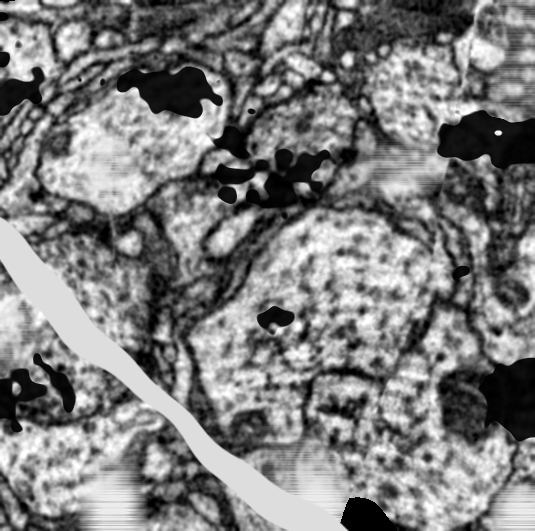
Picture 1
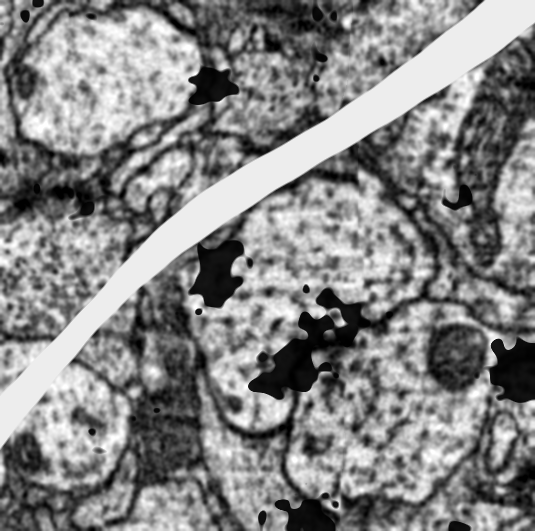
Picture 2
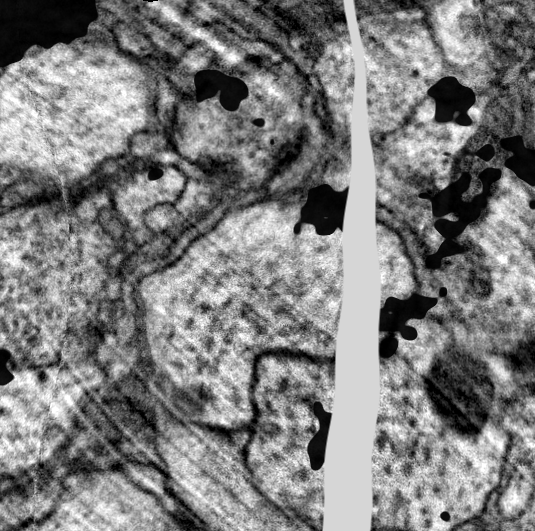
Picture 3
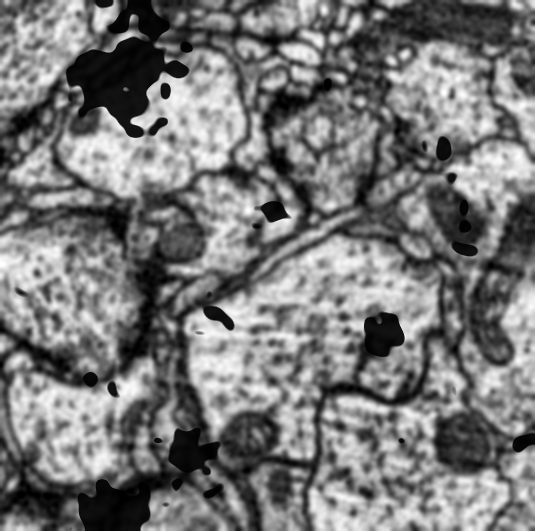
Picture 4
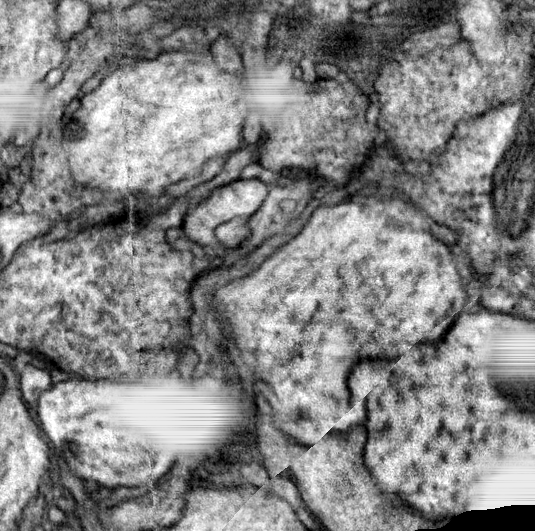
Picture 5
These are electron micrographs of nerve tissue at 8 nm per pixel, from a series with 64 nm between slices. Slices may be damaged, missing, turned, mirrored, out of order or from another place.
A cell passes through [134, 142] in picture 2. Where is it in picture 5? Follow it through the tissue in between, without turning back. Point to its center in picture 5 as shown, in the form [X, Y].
[215, 166]

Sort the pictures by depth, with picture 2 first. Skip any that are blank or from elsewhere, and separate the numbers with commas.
2, 5, 3, 1, 4

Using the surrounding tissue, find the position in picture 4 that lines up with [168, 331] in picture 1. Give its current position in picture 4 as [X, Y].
[170, 312]

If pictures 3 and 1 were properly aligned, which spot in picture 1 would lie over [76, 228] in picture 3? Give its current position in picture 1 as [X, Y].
[121, 260]

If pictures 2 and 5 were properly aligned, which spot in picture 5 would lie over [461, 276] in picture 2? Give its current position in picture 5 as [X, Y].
[521, 292]

